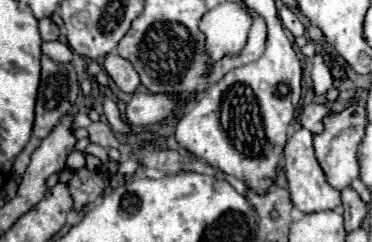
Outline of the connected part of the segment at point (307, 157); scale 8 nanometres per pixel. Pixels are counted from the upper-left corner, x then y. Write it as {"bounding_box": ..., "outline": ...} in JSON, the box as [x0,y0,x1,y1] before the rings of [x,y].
{"bounding_box":[285,128,341,214],"outline":[[[305,128],[295,130],[285,146],[285,176],[289,182],[291,200],[301,212],[305,212],[305,214],[323,212],[323,210],[335,210],[341,206],[341,192],[335,190],[327,182],[325,172],[321,170],[321,166],[315,158],[315,152],[313,152],[313,134]]]}

